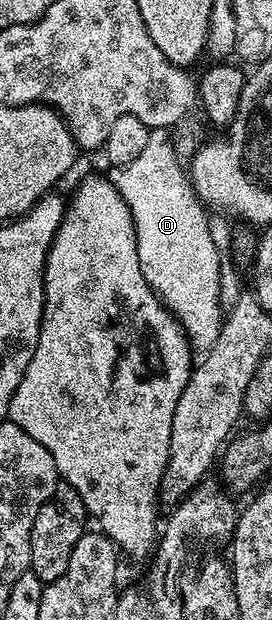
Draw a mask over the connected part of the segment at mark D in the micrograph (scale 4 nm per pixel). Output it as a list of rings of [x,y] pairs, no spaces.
[[[167,128],[151,129],[147,146],[140,156],[128,165],[113,168],[109,179],[128,203],[133,215],[134,229],[137,231],[137,254],[140,256],[141,270],[146,282],[161,298],[163,305],[179,320],[190,343],[195,347],[210,348],[218,338],[222,322],[220,293],[219,253],[212,239],[210,217],[199,200],[185,168],[180,165],[180,155],[174,139]]]

